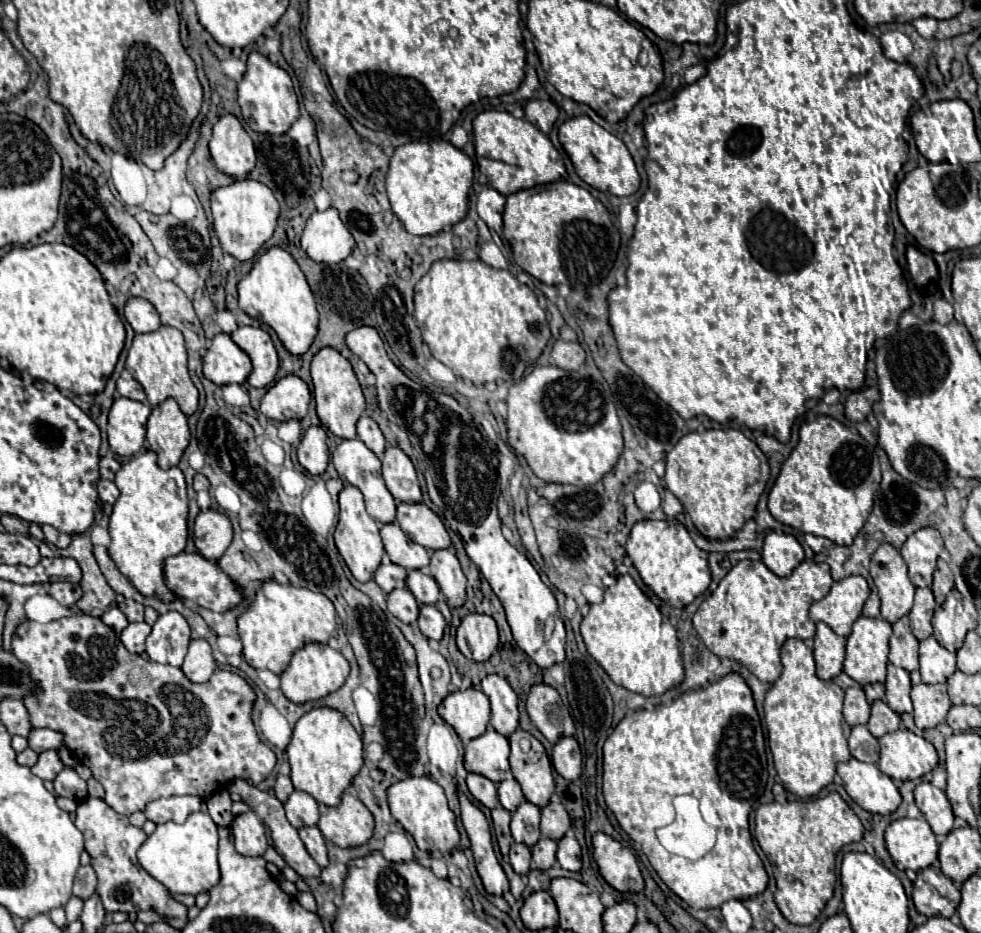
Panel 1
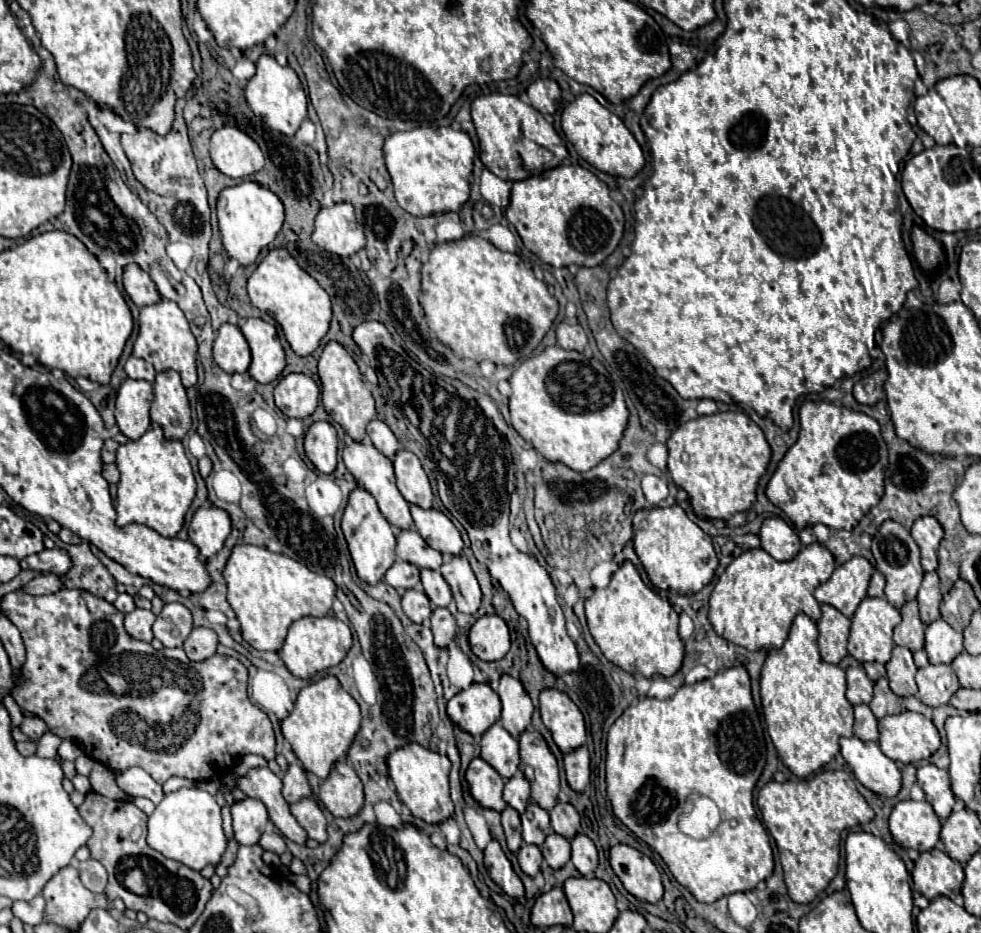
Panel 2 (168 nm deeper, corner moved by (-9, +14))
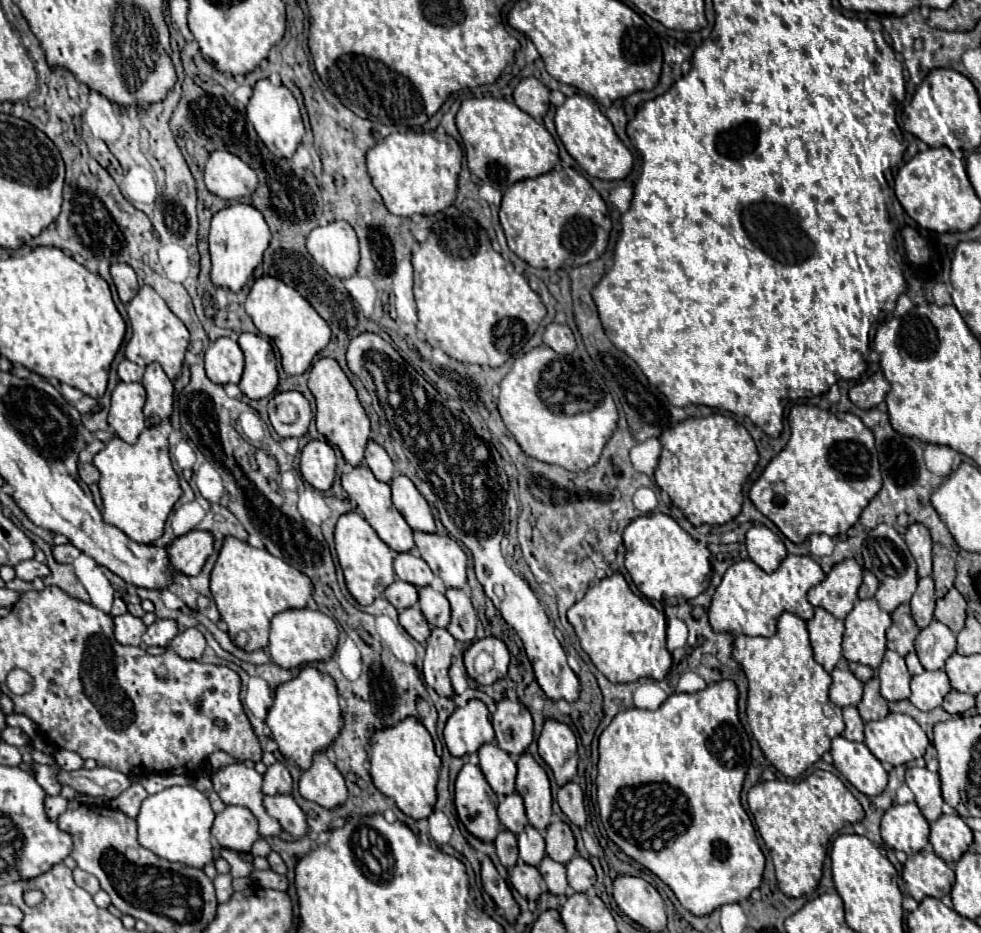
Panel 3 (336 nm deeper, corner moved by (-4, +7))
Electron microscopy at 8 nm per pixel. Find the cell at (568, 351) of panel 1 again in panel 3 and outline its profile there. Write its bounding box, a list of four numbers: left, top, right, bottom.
[544,323,576,355]

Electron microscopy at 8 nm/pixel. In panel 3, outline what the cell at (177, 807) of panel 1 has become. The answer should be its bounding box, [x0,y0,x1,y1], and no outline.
[58,767,134,799]

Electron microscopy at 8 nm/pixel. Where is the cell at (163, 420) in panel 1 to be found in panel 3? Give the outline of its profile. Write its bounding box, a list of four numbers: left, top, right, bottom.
[142,363,174,423]

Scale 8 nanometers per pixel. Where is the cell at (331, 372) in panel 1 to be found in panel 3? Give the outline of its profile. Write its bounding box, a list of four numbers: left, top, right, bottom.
[308,357,370,465]

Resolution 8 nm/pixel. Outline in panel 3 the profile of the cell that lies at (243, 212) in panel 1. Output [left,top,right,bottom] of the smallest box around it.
[210,203,270,291]

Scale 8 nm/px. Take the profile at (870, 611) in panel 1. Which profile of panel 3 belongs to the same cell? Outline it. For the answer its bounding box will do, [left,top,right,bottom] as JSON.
[858,571,880,599]

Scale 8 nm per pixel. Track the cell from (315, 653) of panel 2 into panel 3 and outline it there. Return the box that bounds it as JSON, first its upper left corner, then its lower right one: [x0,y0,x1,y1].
[268,607,340,671]

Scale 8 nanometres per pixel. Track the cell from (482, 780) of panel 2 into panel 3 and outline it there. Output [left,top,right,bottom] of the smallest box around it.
[454,763,500,841]

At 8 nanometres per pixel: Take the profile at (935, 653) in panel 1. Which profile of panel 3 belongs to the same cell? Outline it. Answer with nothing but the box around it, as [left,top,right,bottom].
[916,619,956,669]

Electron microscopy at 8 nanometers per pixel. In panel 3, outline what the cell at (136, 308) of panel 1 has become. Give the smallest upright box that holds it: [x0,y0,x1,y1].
[110,263,140,303]

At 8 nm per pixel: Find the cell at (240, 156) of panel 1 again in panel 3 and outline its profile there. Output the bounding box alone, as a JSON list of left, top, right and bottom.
[204,149,258,199]

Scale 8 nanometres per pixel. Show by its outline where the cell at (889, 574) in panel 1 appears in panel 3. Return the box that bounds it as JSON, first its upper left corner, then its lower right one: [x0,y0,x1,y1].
[862,525,918,613]

